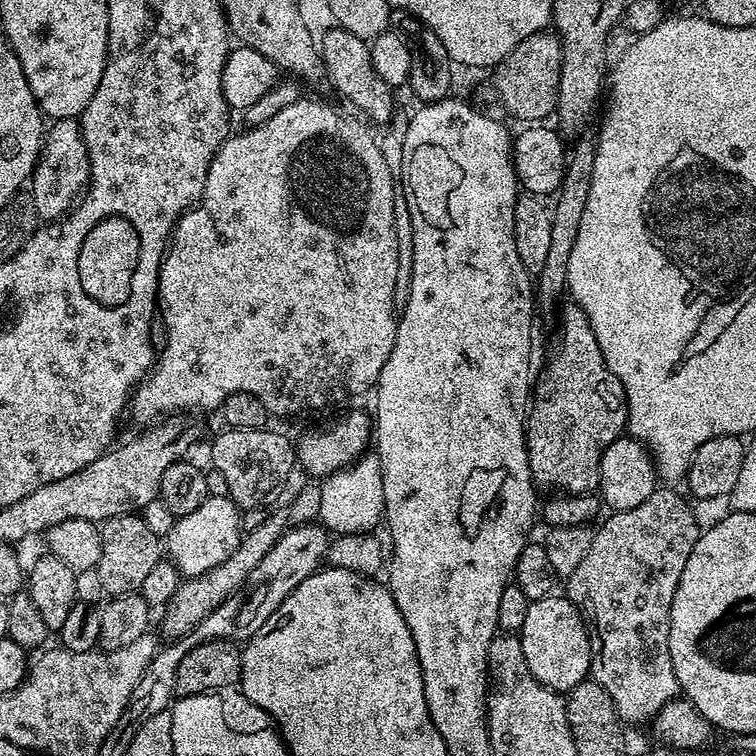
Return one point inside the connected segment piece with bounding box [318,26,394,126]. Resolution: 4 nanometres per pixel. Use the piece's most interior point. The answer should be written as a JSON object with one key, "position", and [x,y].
{"position":[346,58]}

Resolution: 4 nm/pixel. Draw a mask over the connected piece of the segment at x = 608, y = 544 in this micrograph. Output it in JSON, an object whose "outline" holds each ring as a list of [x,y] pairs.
{"outline":[[[668,486],[657,487],[656,492],[650,494],[642,506],[634,506],[634,510],[612,512],[609,520],[593,531],[590,550],[586,550],[586,558],[582,558],[578,570],[566,577],[566,595],[583,616],[594,645],[591,679],[597,680],[602,690],[610,694],[614,710],[628,726],[647,725],[658,710],[680,692],[668,649],[670,606],[682,570],[686,570],[686,558],[690,558],[690,550],[694,550],[694,542],[698,542],[702,528],[696,525],[691,506],[678,493],[664,487]]]}

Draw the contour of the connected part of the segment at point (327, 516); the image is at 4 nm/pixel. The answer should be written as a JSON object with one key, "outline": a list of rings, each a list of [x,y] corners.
{"outline":[[[365,454],[355,464],[347,468],[340,468],[336,472],[331,472],[329,476],[323,477],[318,485],[321,490],[321,510],[318,520],[329,533],[336,536],[362,534],[363,532],[372,534],[377,531],[376,527],[379,524],[381,527],[384,520],[384,491],[382,490],[382,470],[379,456]]]}

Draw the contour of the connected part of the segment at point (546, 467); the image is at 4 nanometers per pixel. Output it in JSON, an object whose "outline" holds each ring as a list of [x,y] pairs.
{"outline":[[[568,302],[568,305],[561,310],[560,321],[556,324],[556,341],[552,344],[552,353],[548,356],[548,365],[545,366],[544,373],[541,376],[539,373],[535,377],[534,391],[530,396],[530,411],[526,416],[526,443],[528,445],[528,465],[532,471],[532,483],[541,489],[556,488],[552,490],[569,496],[582,496],[595,493],[600,486],[600,463],[602,462],[602,454],[606,450],[606,446],[610,446],[610,442],[614,442],[618,437],[625,435],[627,426],[628,403],[624,397],[622,382],[618,382],[616,375],[606,366],[606,362],[602,358],[602,350],[594,338],[594,330],[590,330],[590,322],[586,318],[586,314],[577,304]]]}

